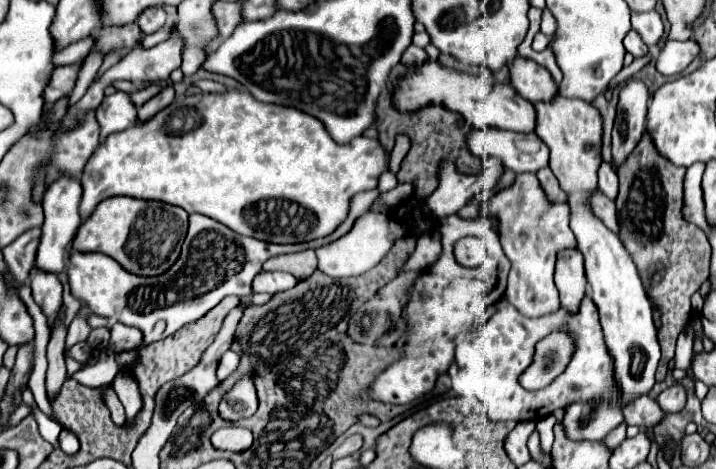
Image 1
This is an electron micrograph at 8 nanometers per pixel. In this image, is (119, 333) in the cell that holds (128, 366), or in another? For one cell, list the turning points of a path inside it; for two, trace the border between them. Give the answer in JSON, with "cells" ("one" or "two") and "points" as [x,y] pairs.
{"cells":"two","points":[[117,354],[121,353],[122,351],[129,351],[130,349],[135,349],[137,346],[140,346],[141,343]]}

